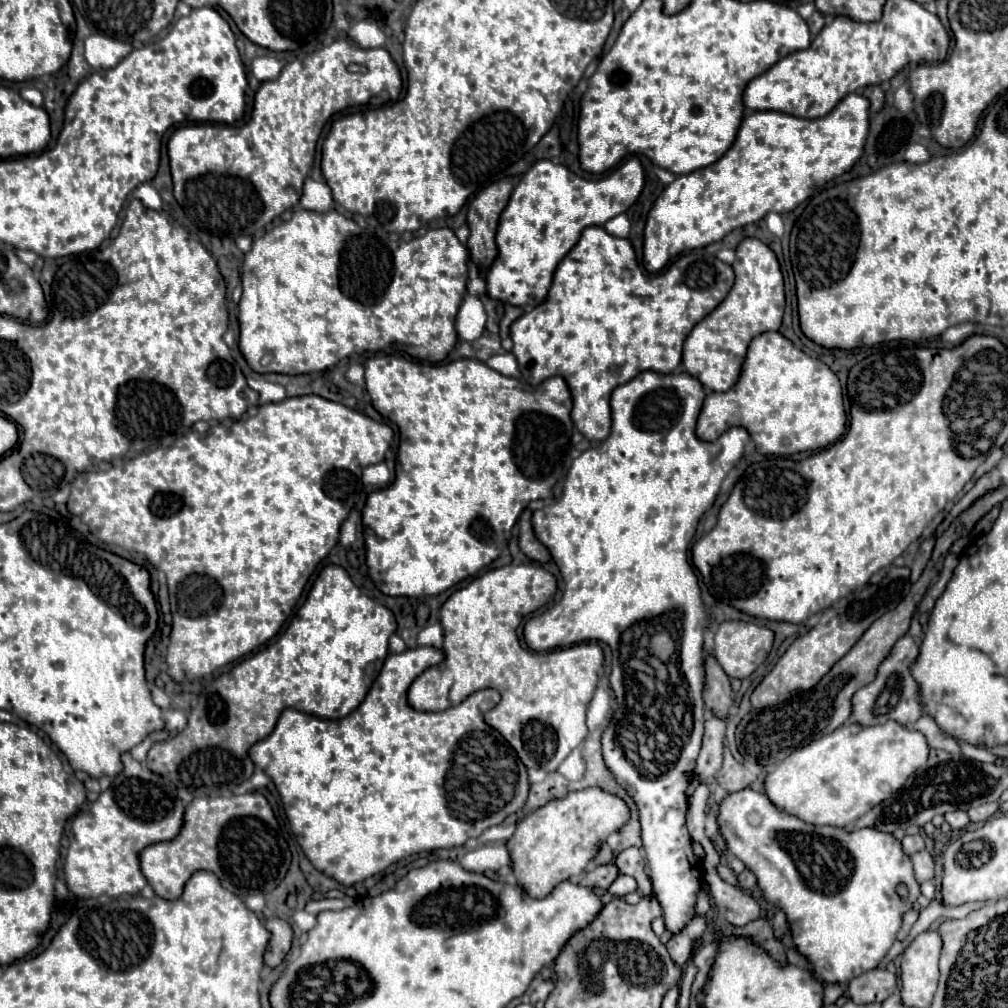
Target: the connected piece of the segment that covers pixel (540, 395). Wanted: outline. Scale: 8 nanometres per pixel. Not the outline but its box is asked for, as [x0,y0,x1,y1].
[362,354,574,597]

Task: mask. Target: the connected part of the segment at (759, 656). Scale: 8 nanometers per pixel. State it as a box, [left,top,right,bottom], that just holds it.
[714,621,774,679]

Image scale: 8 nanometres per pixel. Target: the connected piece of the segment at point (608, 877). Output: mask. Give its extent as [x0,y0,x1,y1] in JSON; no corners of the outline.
[580,863,620,891]

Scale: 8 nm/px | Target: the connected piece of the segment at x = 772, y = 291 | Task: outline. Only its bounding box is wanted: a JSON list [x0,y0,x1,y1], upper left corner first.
[682,239,786,391]

